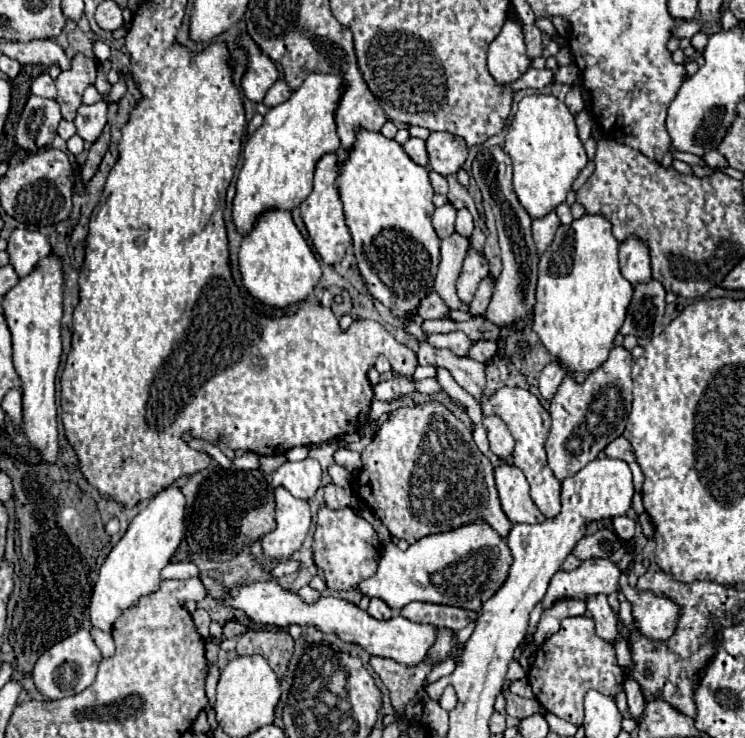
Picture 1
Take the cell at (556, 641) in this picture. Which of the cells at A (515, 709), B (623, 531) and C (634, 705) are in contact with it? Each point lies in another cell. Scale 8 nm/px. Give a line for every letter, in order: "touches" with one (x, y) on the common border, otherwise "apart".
A: touches (540, 703)
B: apart
C: touches (623, 681)

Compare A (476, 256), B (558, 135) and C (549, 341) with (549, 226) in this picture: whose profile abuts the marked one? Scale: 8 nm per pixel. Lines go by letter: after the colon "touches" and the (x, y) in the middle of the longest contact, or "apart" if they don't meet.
A: apart
B: touches (544, 215)
C: touches (552, 240)

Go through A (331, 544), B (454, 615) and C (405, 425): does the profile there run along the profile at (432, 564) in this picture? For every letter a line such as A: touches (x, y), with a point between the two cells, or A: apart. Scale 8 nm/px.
A: touches (376, 569)
B: touches (438, 603)
C: touches (459, 526)

